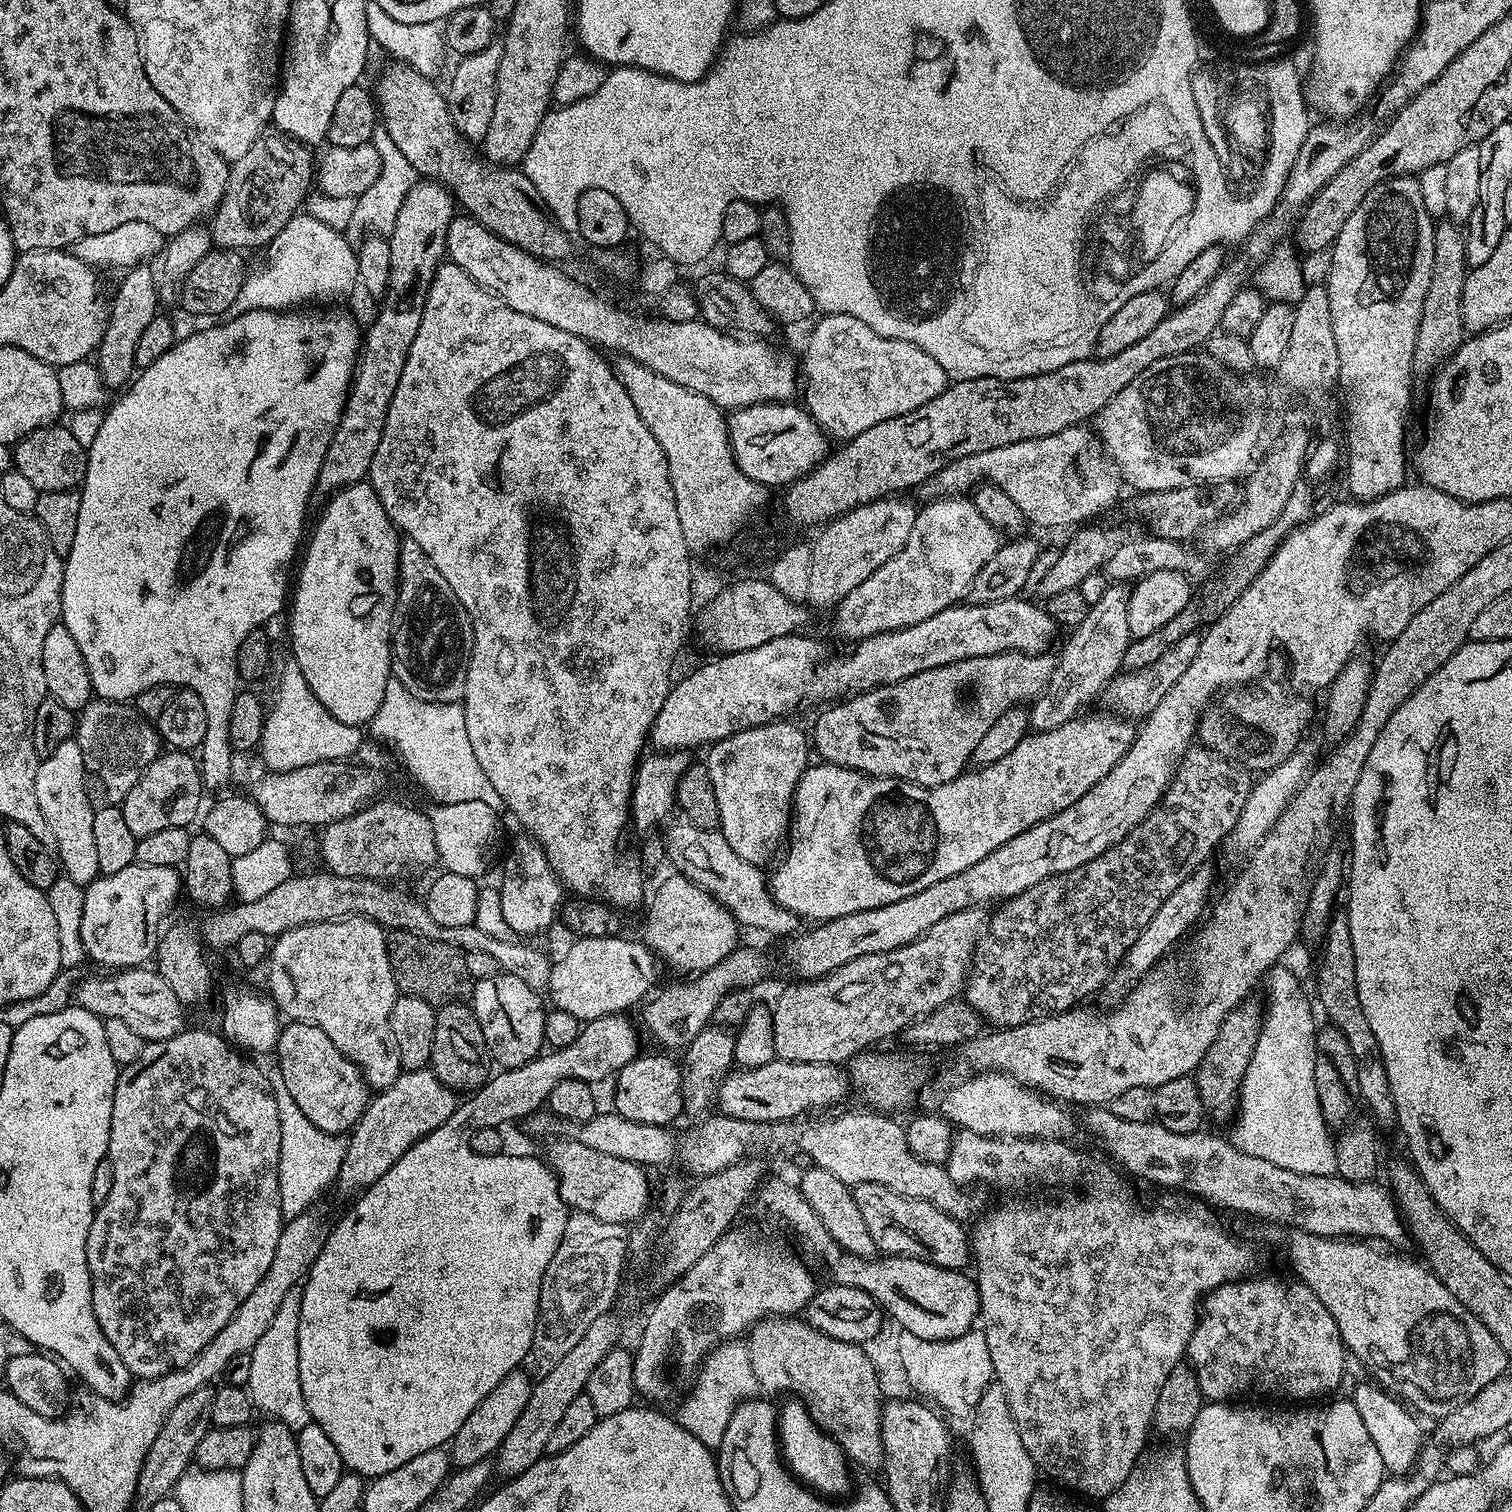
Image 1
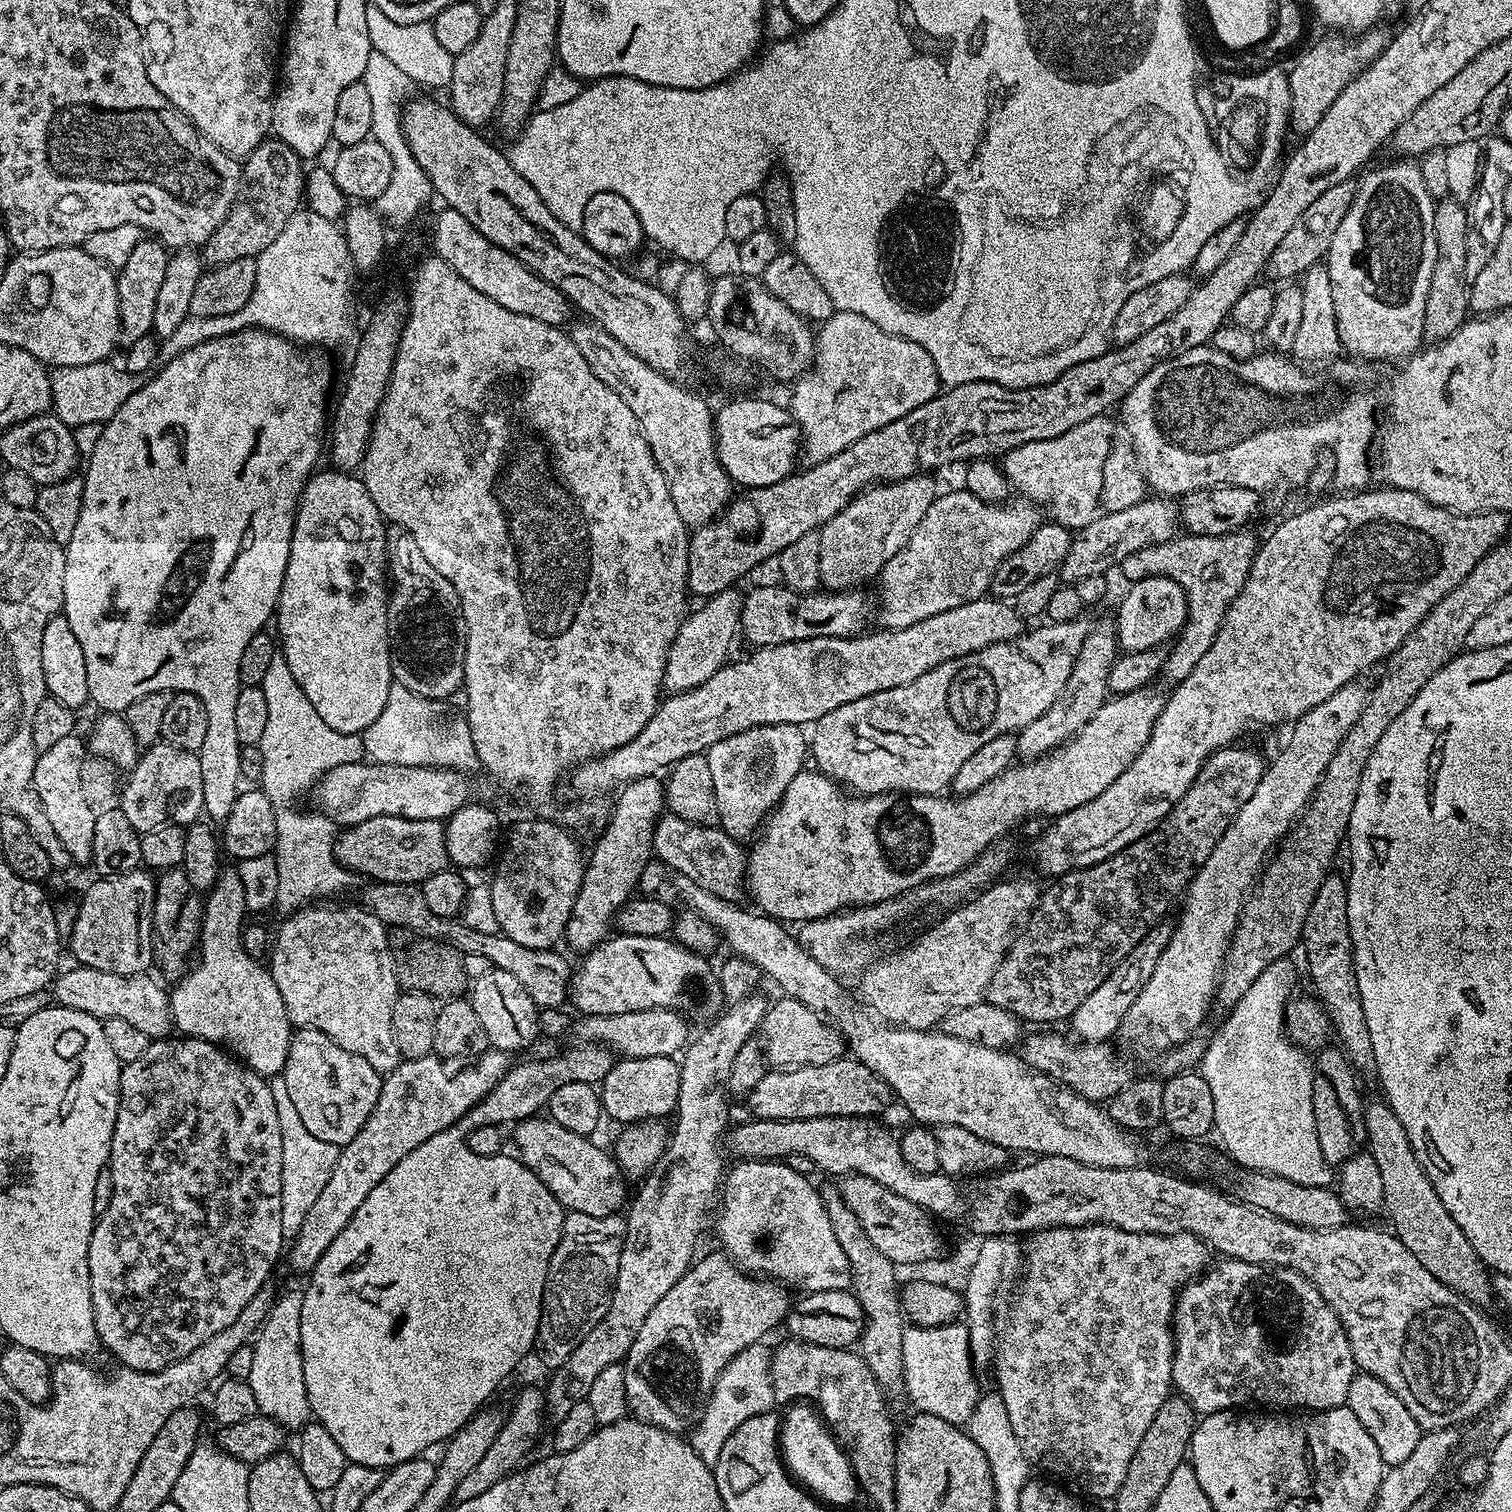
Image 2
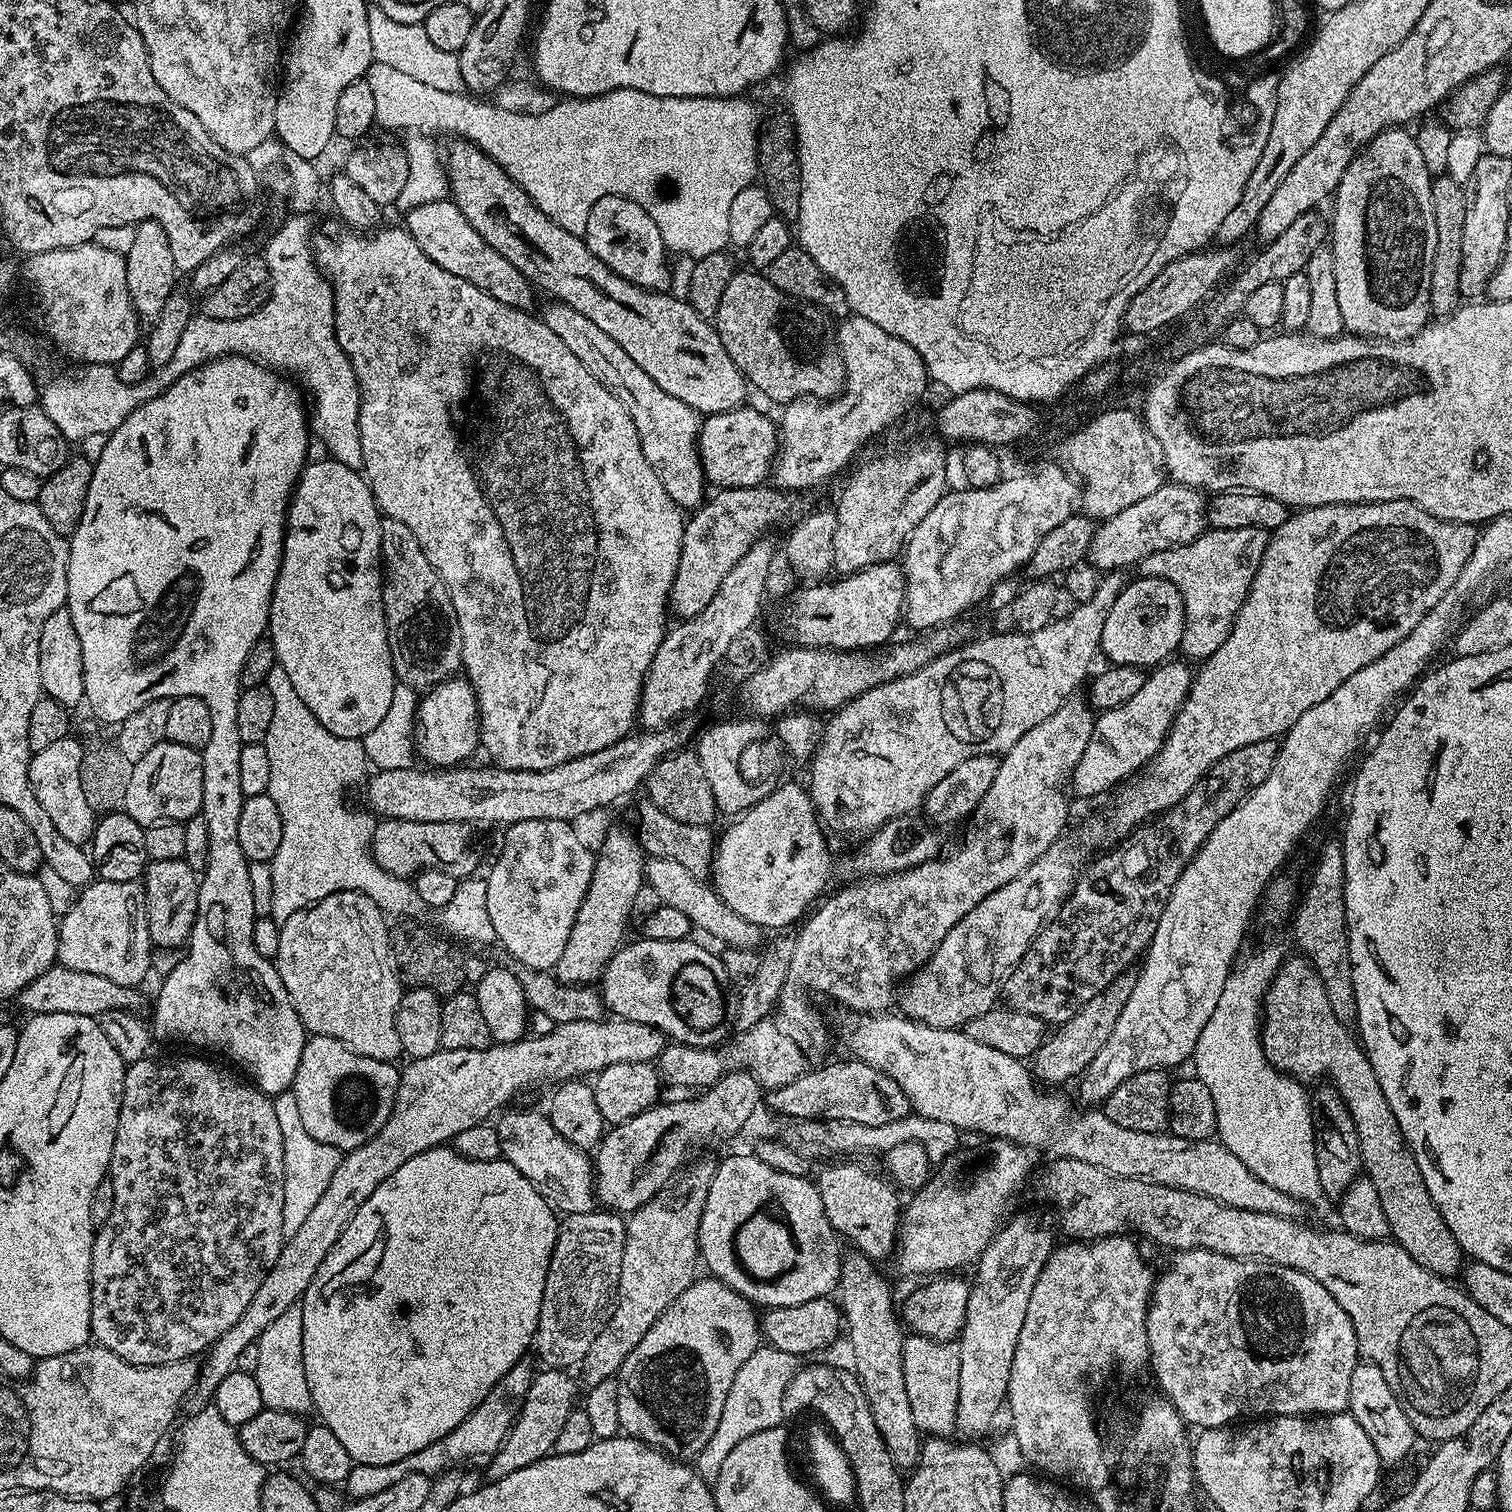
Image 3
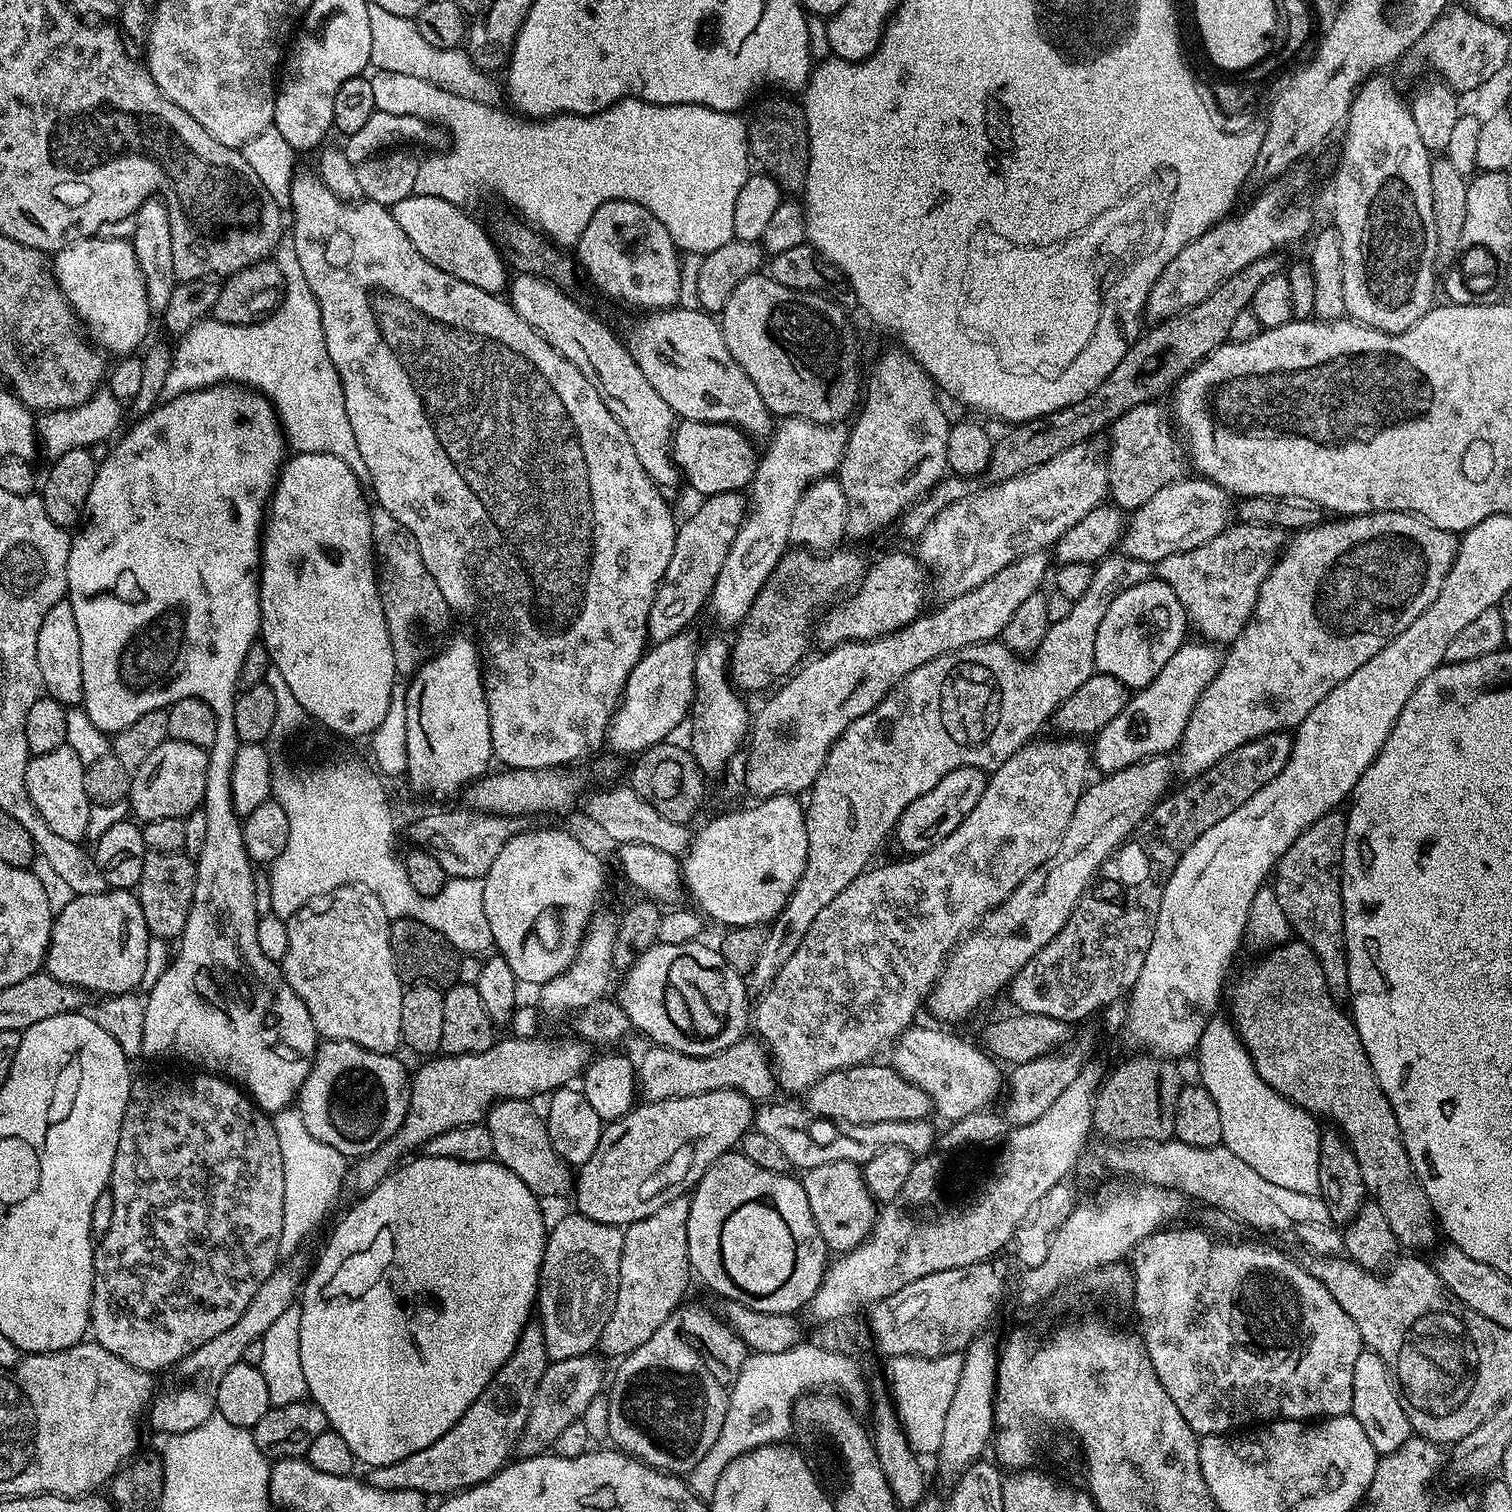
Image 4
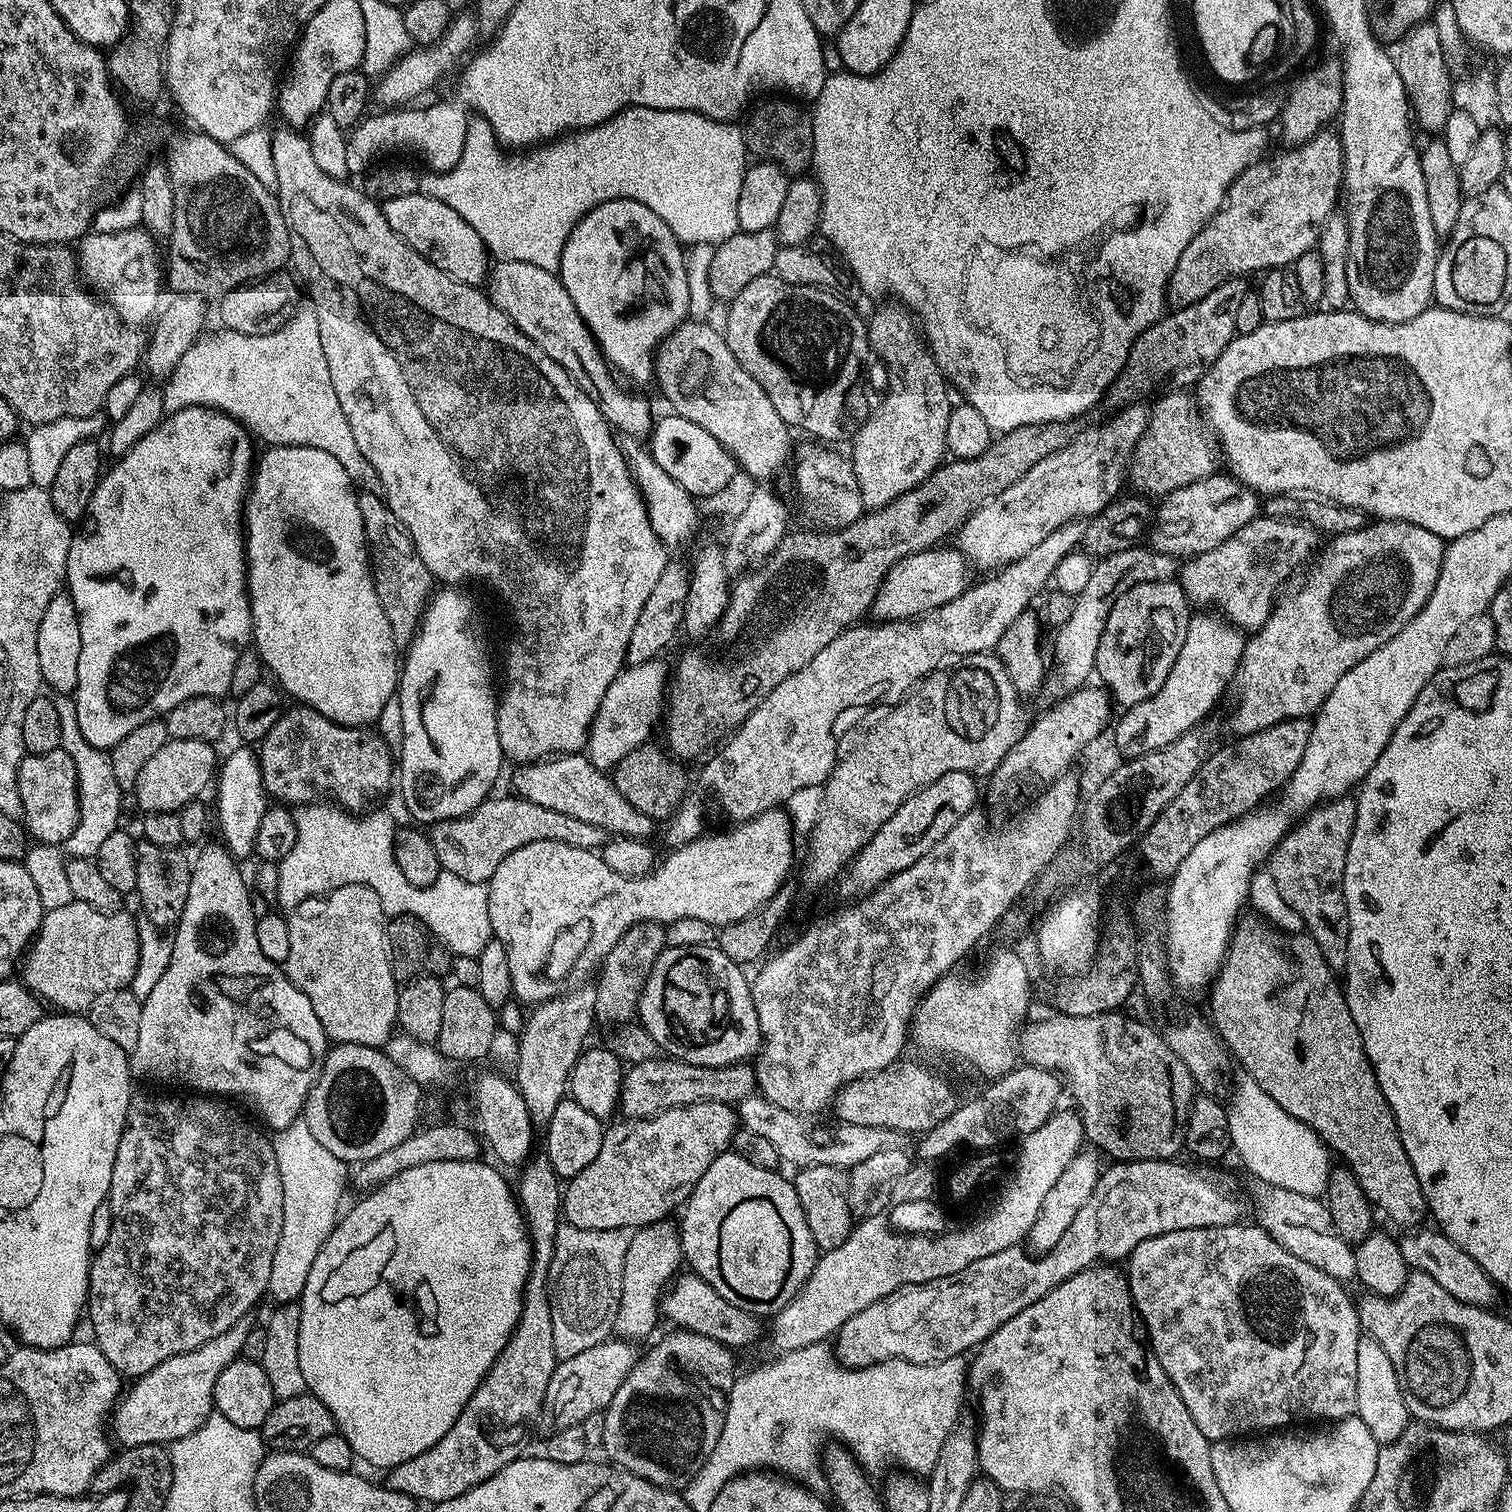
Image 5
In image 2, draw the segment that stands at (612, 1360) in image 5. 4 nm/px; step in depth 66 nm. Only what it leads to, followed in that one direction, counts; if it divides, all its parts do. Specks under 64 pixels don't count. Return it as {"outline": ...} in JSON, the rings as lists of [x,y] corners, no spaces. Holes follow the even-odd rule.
{"outline":[[[538,1386],[538,1388],[522,1389],[516,1396],[516,1405],[513,1406],[512,1413],[510,1411],[507,1413],[498,1438],[494,1438],[490,1450],[486,1450],[486,1458],[480,1459],[478,1466],[474,1466],[474,1470],[470,1470],[470,1474],[466,1474],[466,1478],[458,1485],[454,1497],[455,1503],[470,1502],[470,1498],[478,1498],[478,1494],[486,1494],[486,1490],[490,1490],[494,1482],[502,1482],[502,1478],[517,1471],[529,1459],[528,1451],[535,1446],[536,1439],[544,1428],[544,1420],[546,1421],[544,1388]]]}

